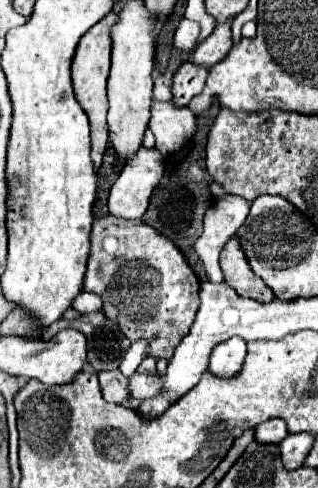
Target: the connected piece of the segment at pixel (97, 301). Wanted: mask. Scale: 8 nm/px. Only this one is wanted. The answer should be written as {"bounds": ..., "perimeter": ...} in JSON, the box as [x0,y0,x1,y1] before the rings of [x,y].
{"bounds":[72,292,102,314],"perimeter":[[[80,292],[78,298],[74,298],[72,308],[78,310],[80,314],[88,314],[88,312],[98,312],[102,310],[102,298],[92,294],[92,292]]]}

